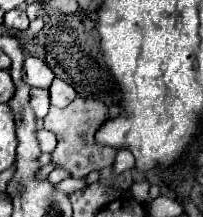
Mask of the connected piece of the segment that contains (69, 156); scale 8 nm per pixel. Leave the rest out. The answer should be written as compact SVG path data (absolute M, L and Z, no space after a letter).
M78 96L70 102L68 108L50 106L48 116L44 118L44 128L58 134L58 146L52 152L52 162L60 164L60 168L68 170L74 178L84 178L94 170L110 168L114 164L114 156L118 150L114 146L106 146L106 150L104 150L104 146L94 140L94 134L110 118L112 118L112 114L110 114L108 106L100 100L94 100L94 98L80 98Z

